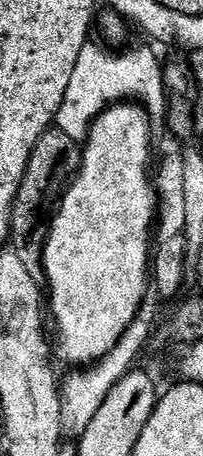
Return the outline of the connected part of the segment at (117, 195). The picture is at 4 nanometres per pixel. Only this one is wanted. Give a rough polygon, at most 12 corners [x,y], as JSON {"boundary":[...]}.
{"boundary":[[116,102],[41,244],[53,344],[98,362],[149,284],[142,107]]}

